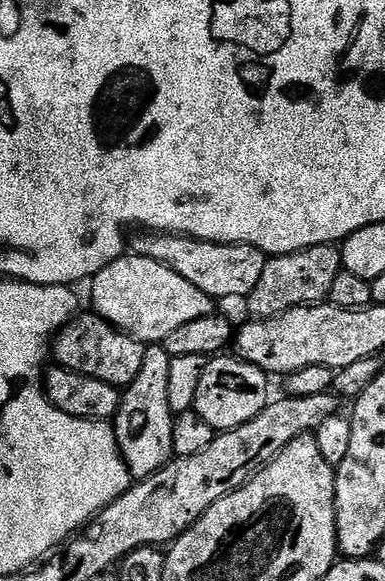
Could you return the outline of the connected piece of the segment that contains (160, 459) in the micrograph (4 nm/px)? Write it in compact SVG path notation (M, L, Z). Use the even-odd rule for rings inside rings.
M161 344L147 347L144 366L140 366L140 374L136 374L136 378L122 392L120 410L112 421L118 449L135 481L156 474L174 456L172 426L176 414L168 406L168 366L171 359Z

